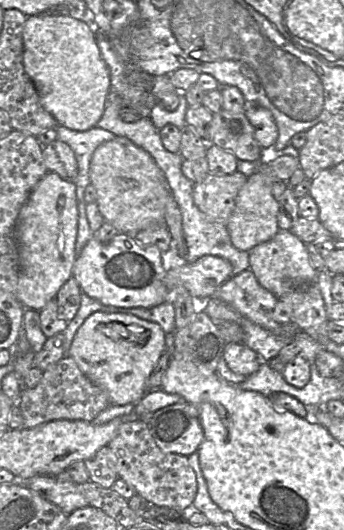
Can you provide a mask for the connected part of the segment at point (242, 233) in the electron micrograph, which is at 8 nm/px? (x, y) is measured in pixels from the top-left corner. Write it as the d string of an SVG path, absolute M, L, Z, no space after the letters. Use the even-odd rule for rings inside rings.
M257 164L257 170L247 177L247 181L238 192L234 210L225 225L234 247L248 252L253 247L272 239L279 230L278 211L279 203Z

